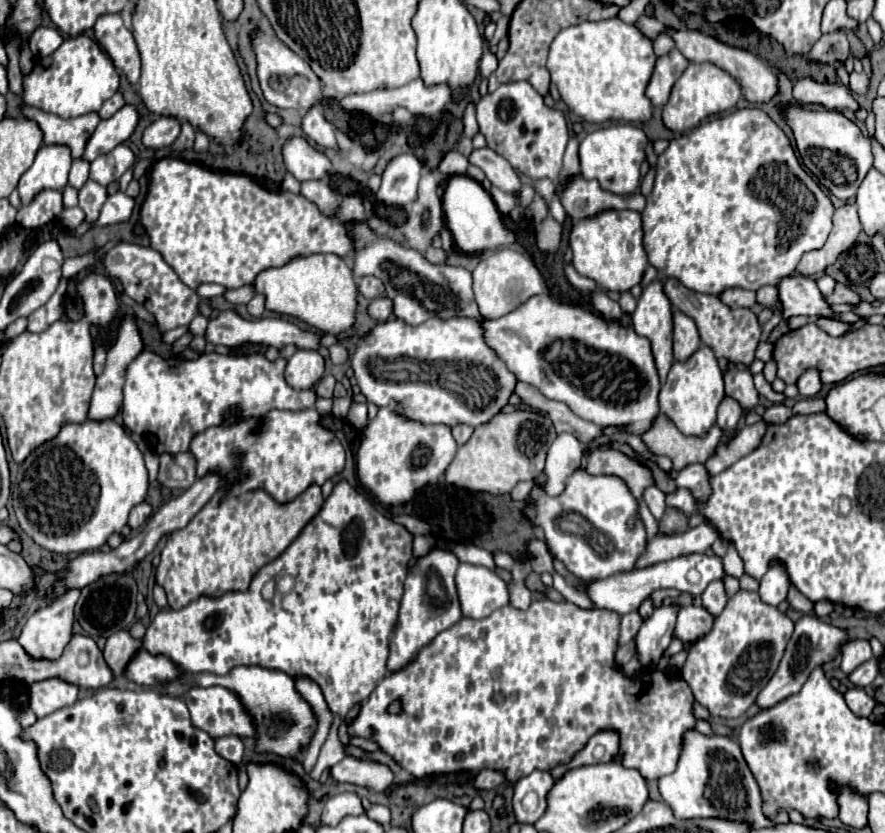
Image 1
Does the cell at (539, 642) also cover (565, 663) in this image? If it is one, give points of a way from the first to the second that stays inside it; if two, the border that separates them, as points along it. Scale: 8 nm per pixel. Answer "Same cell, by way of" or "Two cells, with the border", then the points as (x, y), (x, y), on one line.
Same cell, by way of (551, 649), (558, 659)

